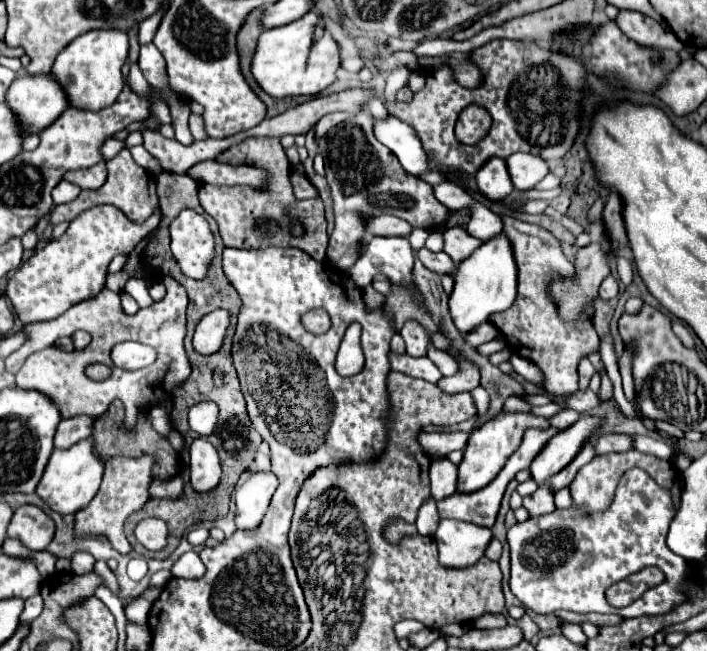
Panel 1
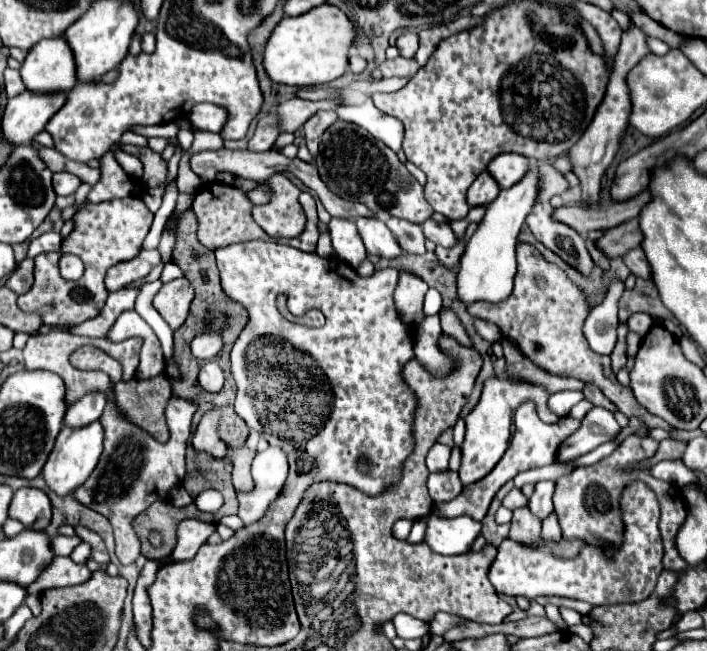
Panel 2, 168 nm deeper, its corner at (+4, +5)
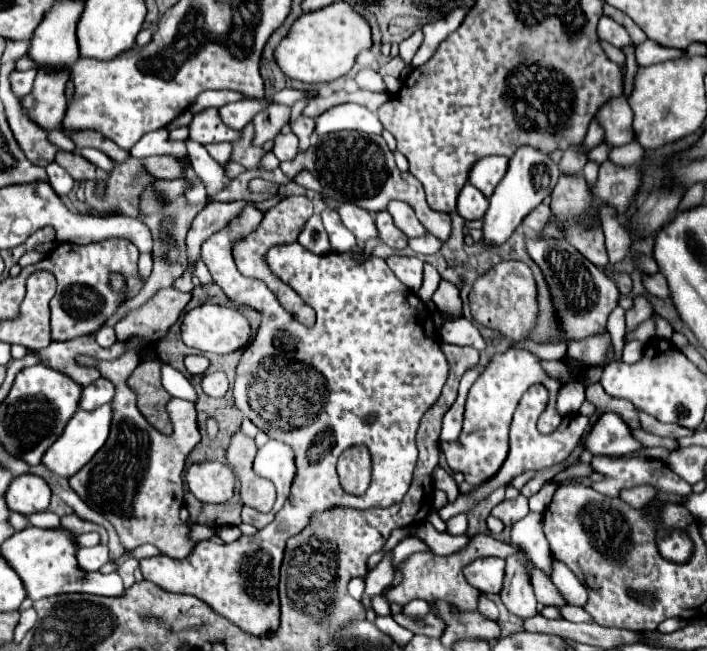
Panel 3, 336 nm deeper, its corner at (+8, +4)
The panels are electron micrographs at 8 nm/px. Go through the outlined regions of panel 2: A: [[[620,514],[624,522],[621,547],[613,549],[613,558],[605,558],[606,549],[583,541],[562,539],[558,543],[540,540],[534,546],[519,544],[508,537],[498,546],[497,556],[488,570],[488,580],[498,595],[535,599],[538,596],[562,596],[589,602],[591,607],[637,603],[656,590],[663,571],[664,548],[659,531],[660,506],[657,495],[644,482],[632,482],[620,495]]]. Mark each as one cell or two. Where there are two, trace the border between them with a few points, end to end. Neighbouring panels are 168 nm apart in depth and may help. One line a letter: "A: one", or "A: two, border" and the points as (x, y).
A: one

